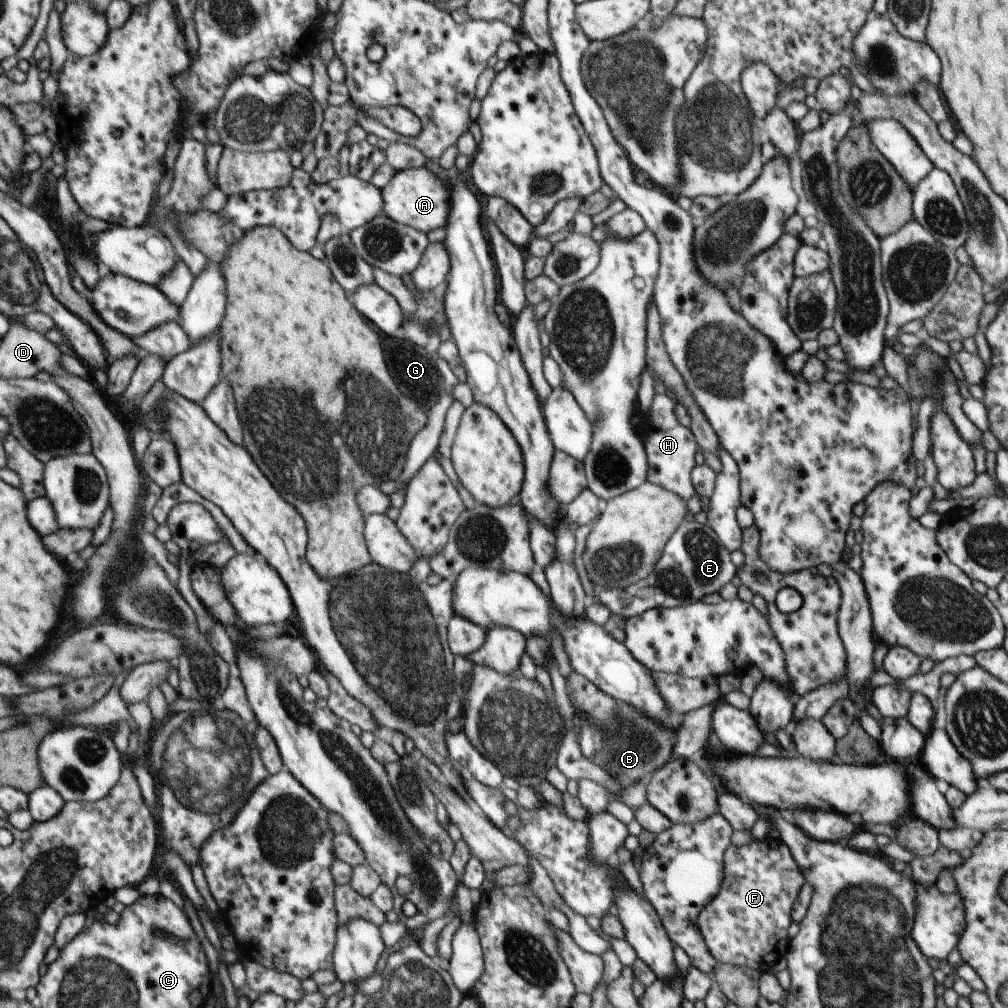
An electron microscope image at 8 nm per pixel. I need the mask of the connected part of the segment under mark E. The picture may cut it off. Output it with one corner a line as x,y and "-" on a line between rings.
685,520
664,545
660,560
646,578
626,588
595,588
595,600
624,619
650,609
681,607
697,603
706,594
719,592
737,574
737,566
732,563
730,553
716,532
708,525

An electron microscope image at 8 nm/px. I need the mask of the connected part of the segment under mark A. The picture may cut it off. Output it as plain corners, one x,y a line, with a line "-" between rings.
421,166
398,171
392,180
381,188
384,212
397,223
402,223
416,230
428,233
434,228
444,228
451,209
449,190
435,172

